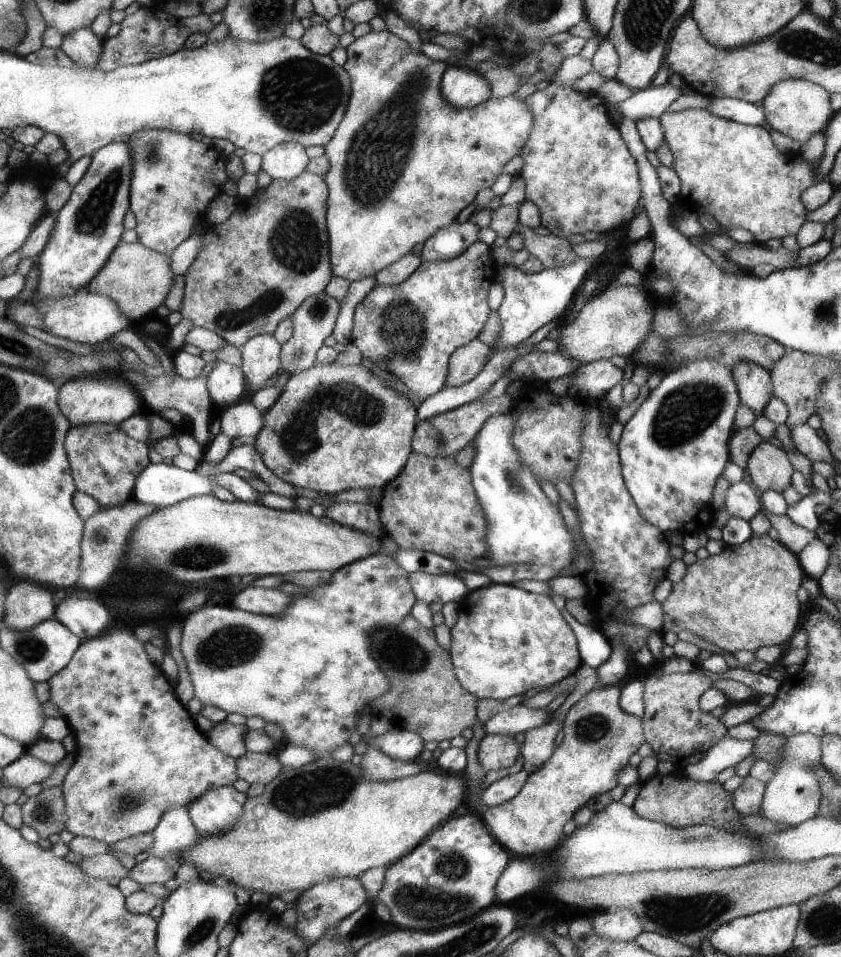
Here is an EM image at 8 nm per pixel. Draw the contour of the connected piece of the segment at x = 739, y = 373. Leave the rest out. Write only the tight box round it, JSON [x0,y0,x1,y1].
[732,361,773,416]

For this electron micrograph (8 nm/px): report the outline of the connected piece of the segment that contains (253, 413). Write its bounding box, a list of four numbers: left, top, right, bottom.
[217,398,264,445]

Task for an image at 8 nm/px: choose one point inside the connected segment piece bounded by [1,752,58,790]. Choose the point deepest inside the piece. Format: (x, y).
(26, 771)

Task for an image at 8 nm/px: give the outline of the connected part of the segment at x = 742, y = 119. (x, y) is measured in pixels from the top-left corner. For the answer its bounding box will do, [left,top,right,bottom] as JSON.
[705,97,766,126]

